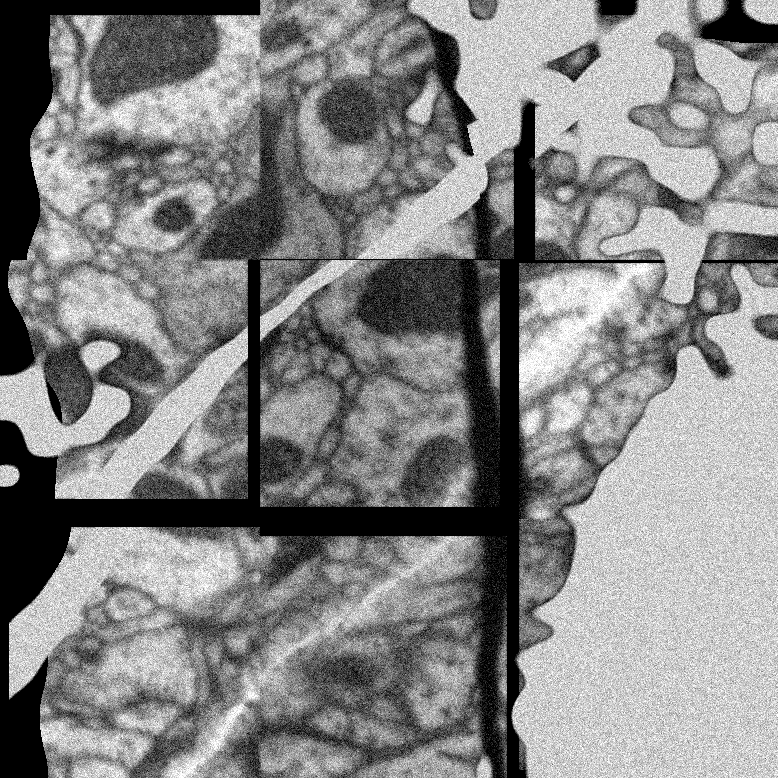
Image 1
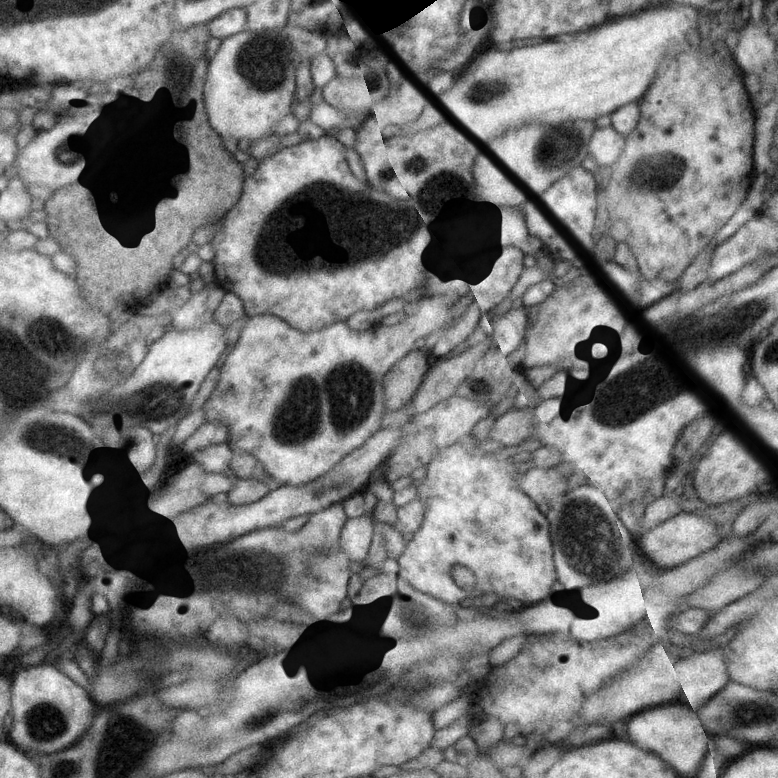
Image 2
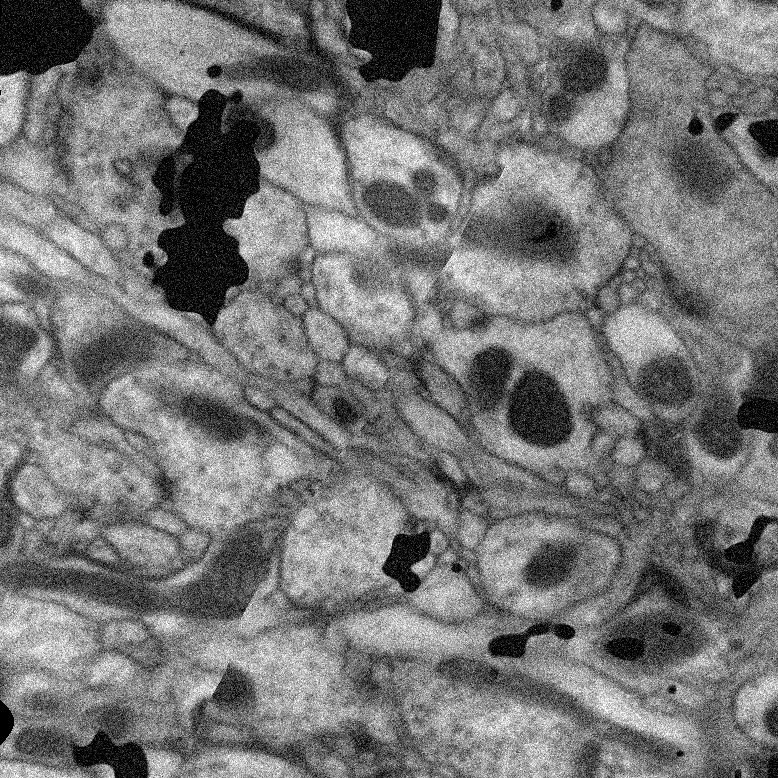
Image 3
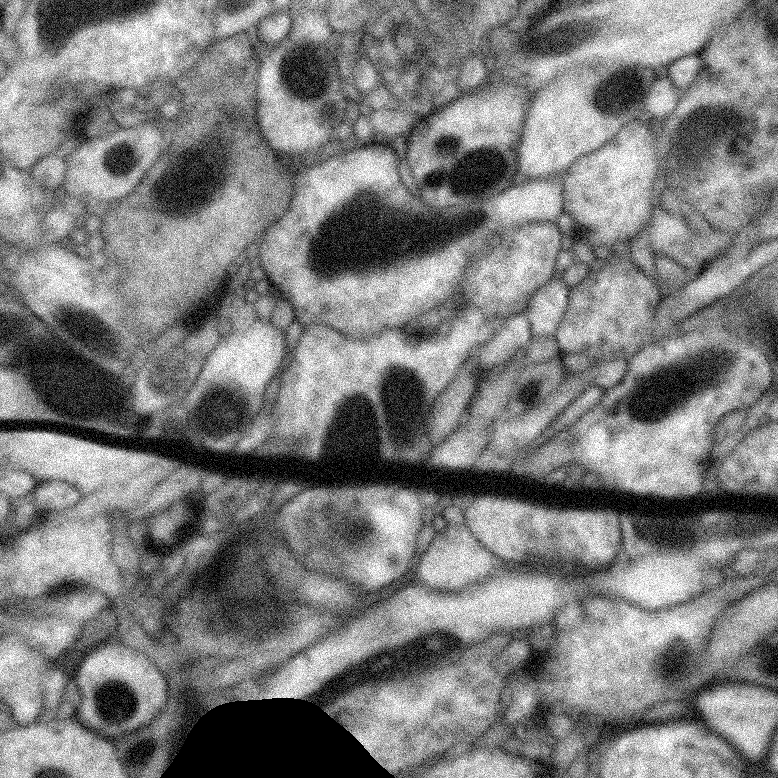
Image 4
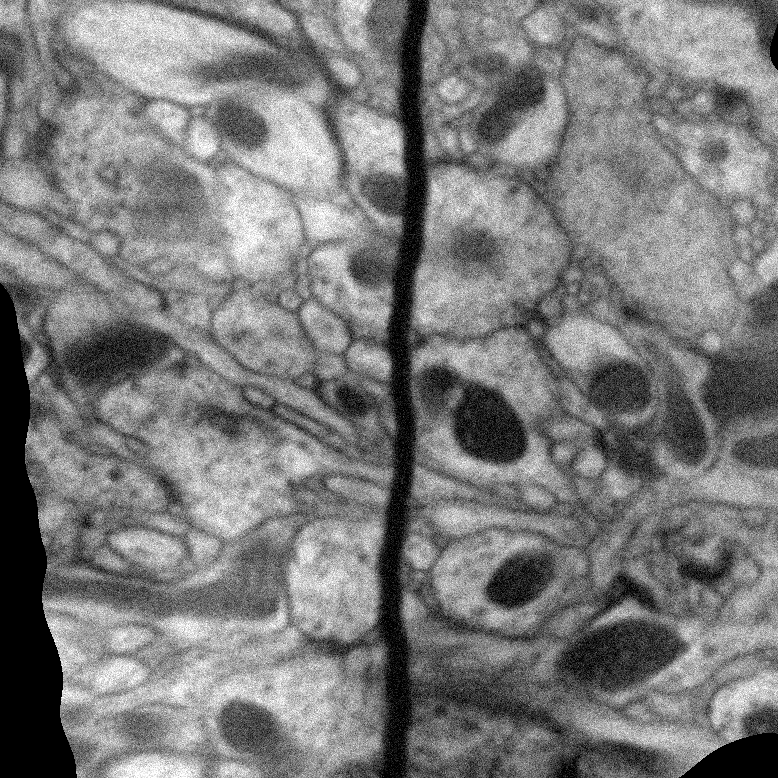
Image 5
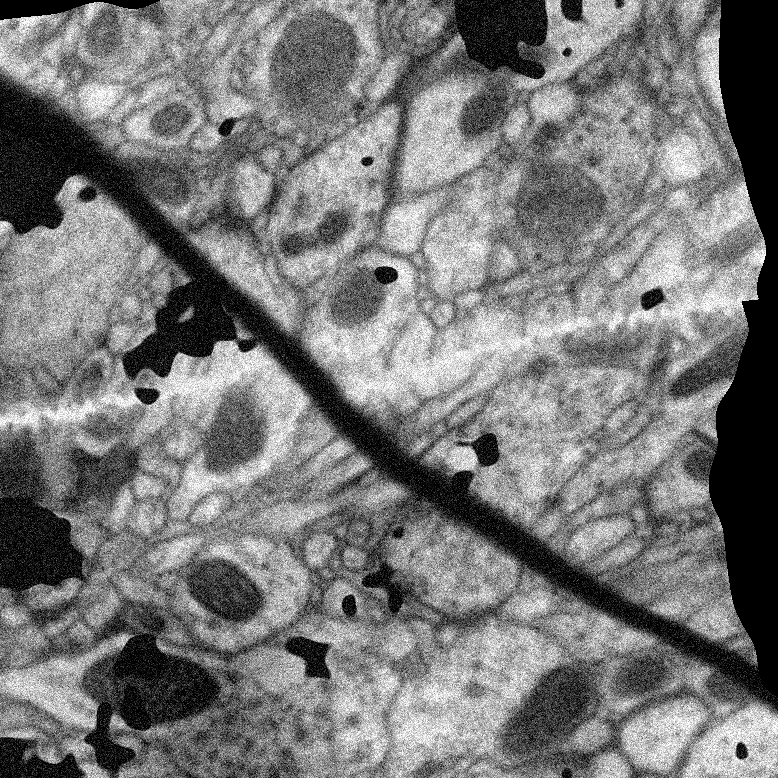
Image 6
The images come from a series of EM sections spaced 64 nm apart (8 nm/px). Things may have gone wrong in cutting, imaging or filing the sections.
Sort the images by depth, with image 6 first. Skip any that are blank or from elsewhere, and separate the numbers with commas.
6, 5, 3, 4, 1, 2

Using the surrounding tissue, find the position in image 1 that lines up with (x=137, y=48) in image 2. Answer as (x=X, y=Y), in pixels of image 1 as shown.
(x=235, y=111)

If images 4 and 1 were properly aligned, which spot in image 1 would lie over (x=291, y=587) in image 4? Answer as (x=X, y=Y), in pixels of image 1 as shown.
(x=332, y=721)

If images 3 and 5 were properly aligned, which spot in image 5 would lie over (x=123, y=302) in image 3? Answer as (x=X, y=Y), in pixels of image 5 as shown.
(x=118, y=308)

